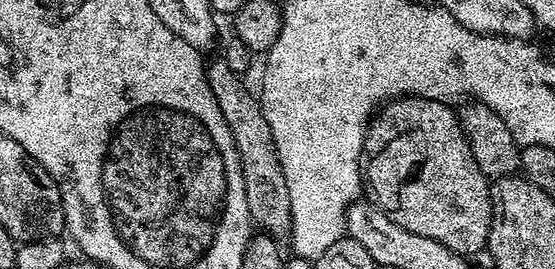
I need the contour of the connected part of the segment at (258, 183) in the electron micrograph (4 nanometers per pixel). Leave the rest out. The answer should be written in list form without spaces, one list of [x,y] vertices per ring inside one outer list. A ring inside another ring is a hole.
[[[223,59],[213,62],[210,60],[206,64],[205,78],[208,79],[211,91],[215,95],[215,103],[219,103],[219,111],[223,111],[223,119],[227,119],[227,127],[231,127],[231,135],[239,151],[239,163],[243,171],[243,191],[247,191],[250,222],[260,232],[268,233],[270,237],[288,238],[291,207],[287,195],[287,179],[283,179],[283,167],[279,163],[275,139],[261,110],[260,100],[255,96],[254,90],[252,93],[241,82],[244,81],[242,74],[233,71]]]

